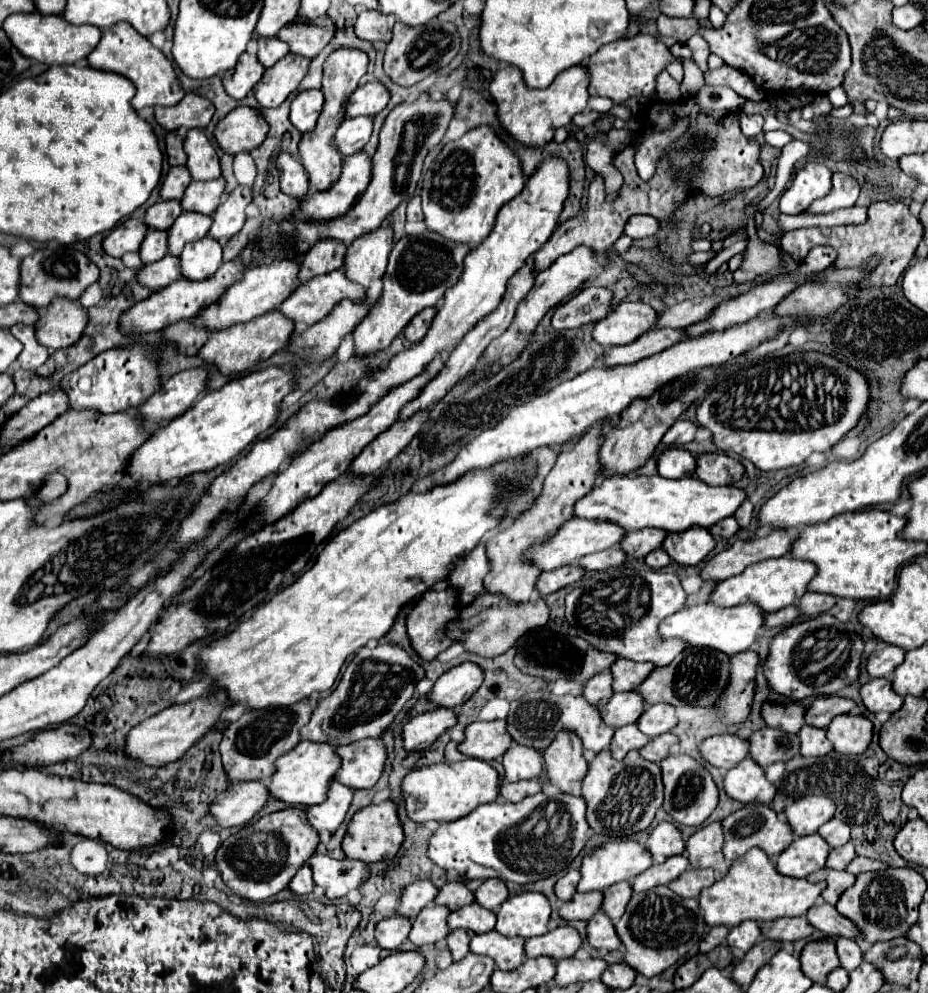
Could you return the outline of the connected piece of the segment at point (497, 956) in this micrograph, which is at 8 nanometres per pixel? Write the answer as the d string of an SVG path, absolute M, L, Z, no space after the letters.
M497 931L475 935L471 939L471 953L487 955L495 961L495 967L501 971L517 969L525 961L525 939L523 937L501 937Z

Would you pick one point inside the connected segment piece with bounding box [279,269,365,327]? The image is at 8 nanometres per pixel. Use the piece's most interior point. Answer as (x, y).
(310, 303)

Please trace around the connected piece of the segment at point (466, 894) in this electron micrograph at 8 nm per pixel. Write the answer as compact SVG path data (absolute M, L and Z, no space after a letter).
M445 883L439 889L435 903L449 907L449 911L457 911L463 905L473 903L473 891L469 891L463 883Z

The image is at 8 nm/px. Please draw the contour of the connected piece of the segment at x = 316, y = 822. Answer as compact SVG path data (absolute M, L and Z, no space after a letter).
M331 783L327 799L321 805L309 807L307 809L307 821L315 831L335 831L343 819L345 813L351 805L353 799L353 789L341 785L341 783Z

